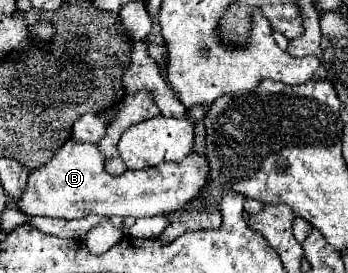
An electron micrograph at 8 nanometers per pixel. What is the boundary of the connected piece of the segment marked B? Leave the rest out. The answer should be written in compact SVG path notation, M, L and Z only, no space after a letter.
M69 139L55 151L51 161L43 167L31 169L27 187L17 201L19 211L25 215L41 217L155 217L169 215L183 209L189 201L197 199L209 183L209 161L205 155L189 153L181 163L159 163L143 171L125 171L123 175L109 175L103 167L105 157L91 149L79 149L79 143Z

